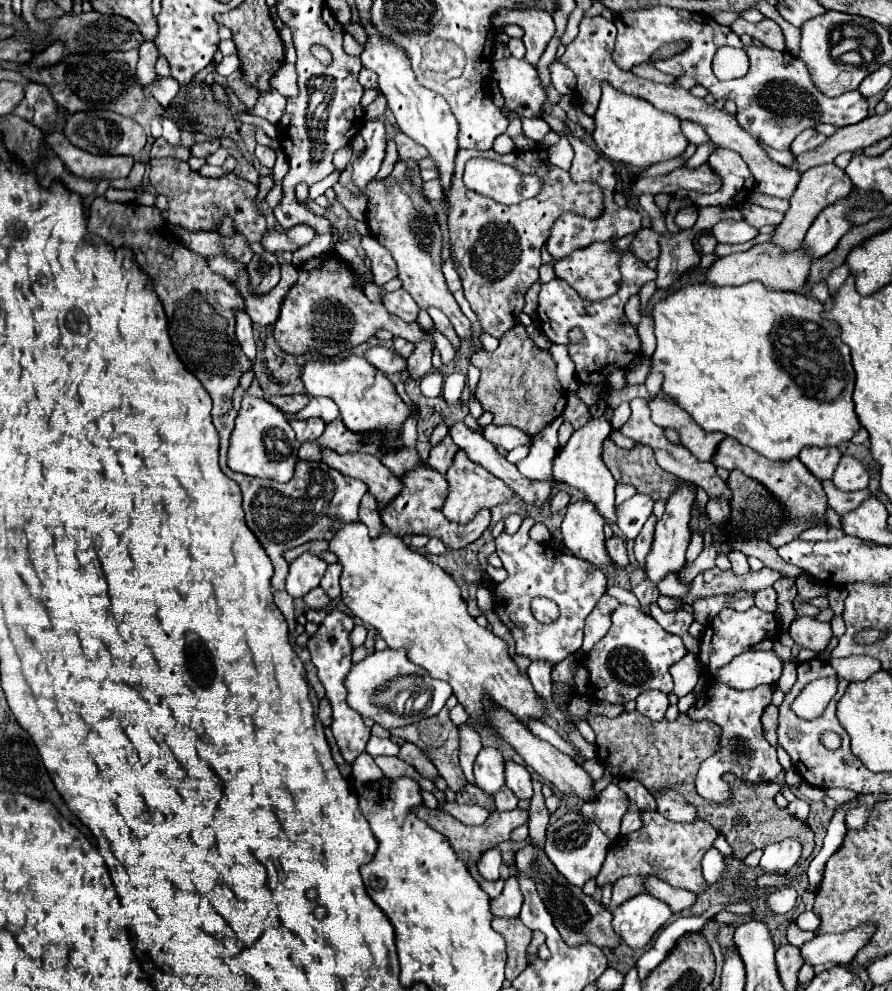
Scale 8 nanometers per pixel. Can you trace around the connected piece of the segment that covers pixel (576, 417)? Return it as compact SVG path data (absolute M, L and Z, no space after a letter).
M570 392L568 394L568 404L564 408L562 418L568 420L574 430L578 430L578 428L582 428L584 424L588 424L592 420L592 414L590 414L590 408L576 396L576 392Z

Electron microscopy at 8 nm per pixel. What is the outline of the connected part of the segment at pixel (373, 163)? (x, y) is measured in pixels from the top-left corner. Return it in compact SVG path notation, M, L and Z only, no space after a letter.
M366 120L360 134L366 142L366 148L354 162L352 180L358 188L364 188L364 184L368 184L378 174L386 156L386 126L380 120Z

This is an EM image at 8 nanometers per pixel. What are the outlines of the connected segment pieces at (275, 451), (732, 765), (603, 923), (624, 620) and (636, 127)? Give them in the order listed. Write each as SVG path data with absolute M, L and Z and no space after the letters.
M244 396L228 448L228 466L234 472L258 478L272 478L276 482L288 482L294 472L294 462L298 460L298 448L300 442L296 440L280 408L264 398Z
M712 684L710 690L704 690L702 698L696 700L696 704L688 710L688 716L692 720L712 720L716 722L722 732L720 732L720 748L700 764L698 776L696 776L696 790L702 798L706 800L726 800L728 796L728 784L722 780L724 772L732 772L738 778L758 784L758 782L772 782L780 772L782 766L776 758L776 748L766 742L764 730L760 724L762 710L770 704L774 686L760 686L754 690L732 690L722 684Z
M528 844L516 852L516 866L518 866L518 870L528 872L536 880L538 892L540 892L544 904L548 904L548 912L554 918L554 924L556 924L562 940L568 946L596 944L598 948L616 948L622 944L622 938L612 928L610 910L604 908L600 902L596 902L592 896L586 896L582 892L582 888L568 884L568 880L564 880L564 876L560 876L560 872L556 872L554 864L546 858L546 854L536 852L536 848L532 848Z
M620 604L612 612L612 626L606 636L584 656L582 664L588 670L586 688L578 690L592 700L606 700L610 704L624 704L636 700L636 696L648 688L672 692L672 676L668 668L686 656L682 638L666 632L650 614L638 608Z
M610 82L602 84L602 100L594 114L594 124L596 128L592 132L592 138L600 148L600 152L614 162L638 168L648 168L656 162L676 158L688 146L688 140L680 130L678 116L658 110L650 102L644 102L638 96L628 96L610 86Z

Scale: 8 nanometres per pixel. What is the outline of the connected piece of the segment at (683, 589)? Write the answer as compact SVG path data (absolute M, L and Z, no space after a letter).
M668 574L656 586L660 594L672 597L682 597L688 594L690 589L688 585L683 585L678 582L676 574Z

